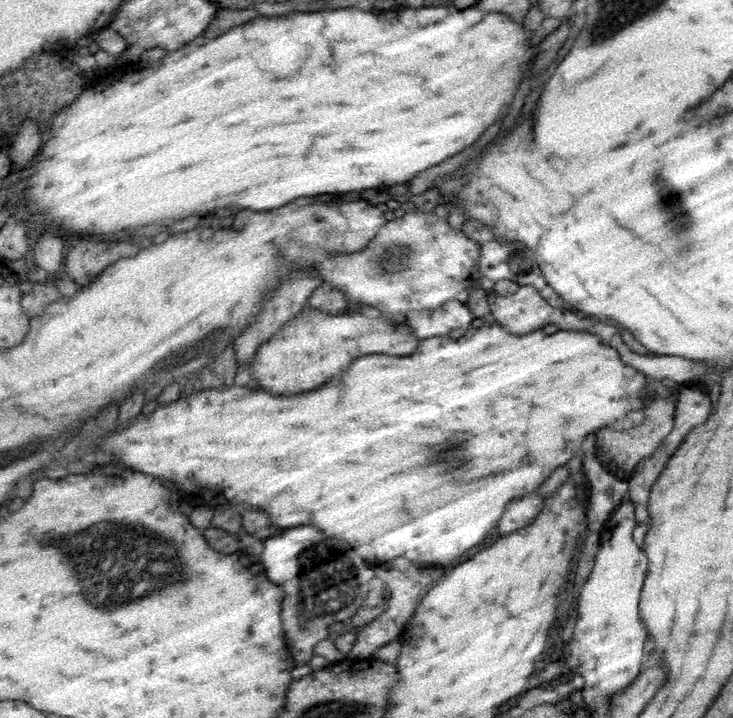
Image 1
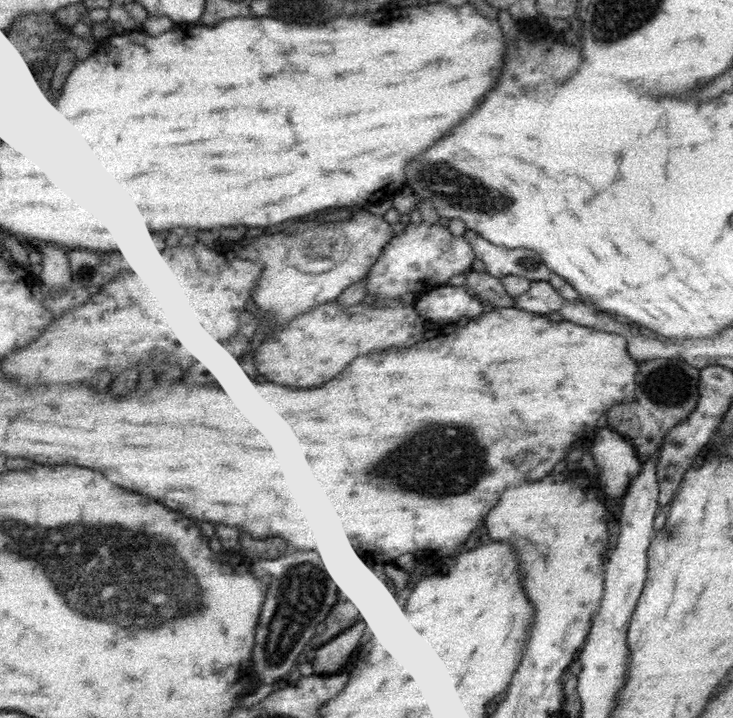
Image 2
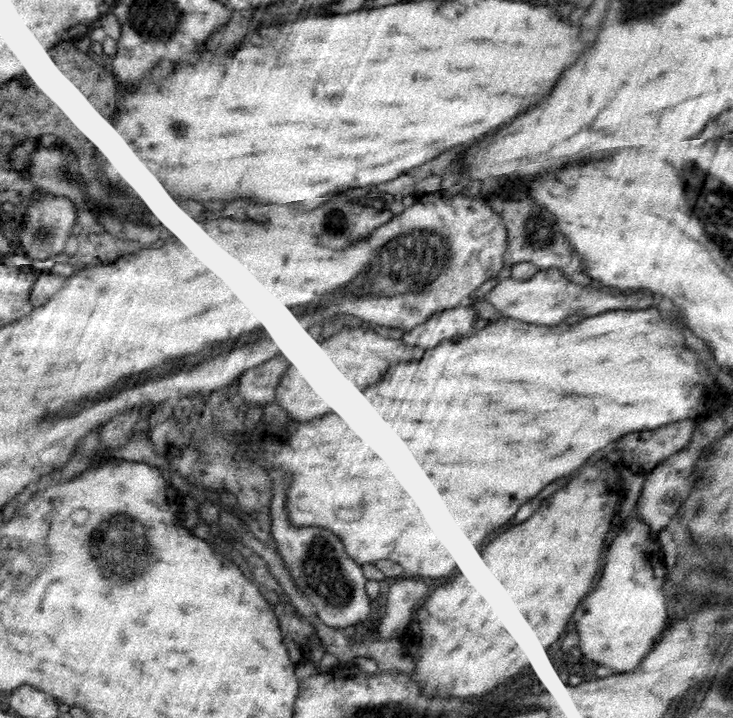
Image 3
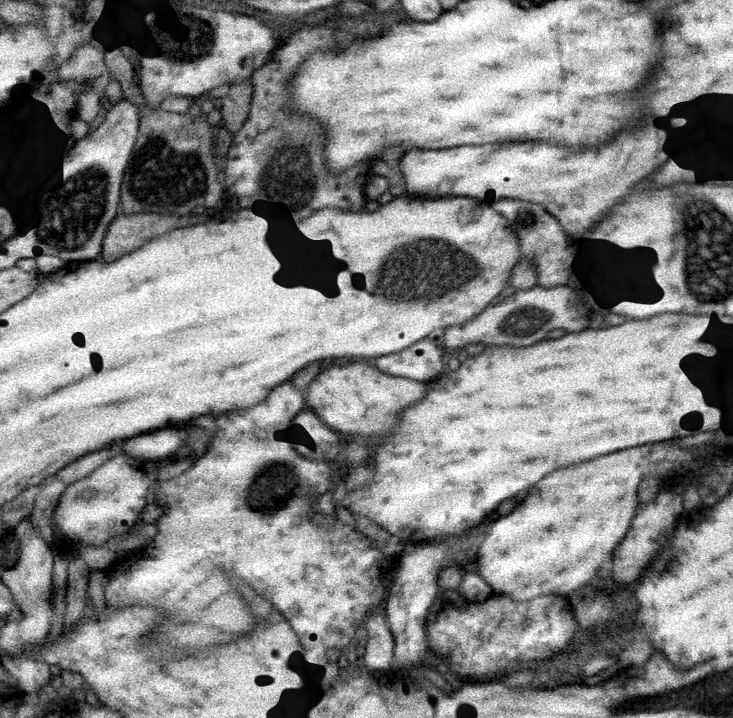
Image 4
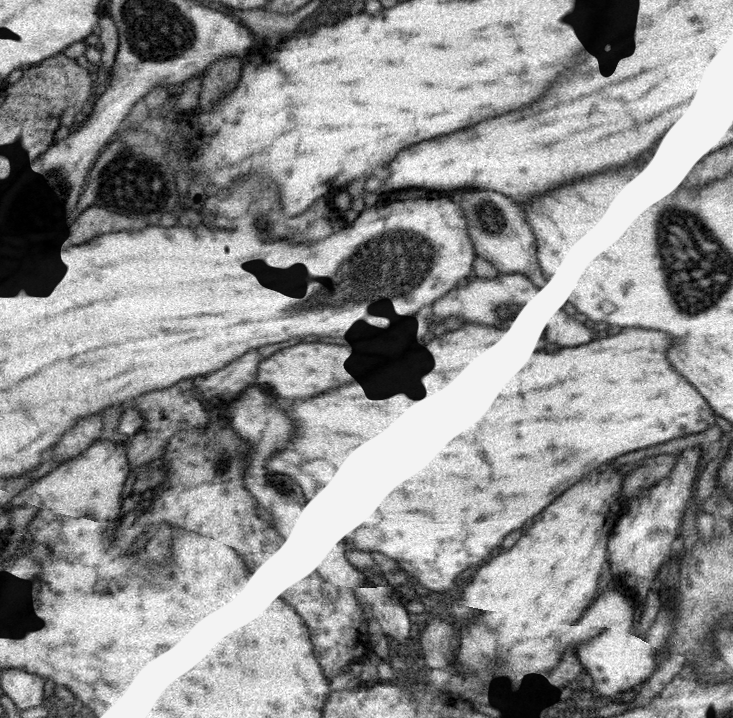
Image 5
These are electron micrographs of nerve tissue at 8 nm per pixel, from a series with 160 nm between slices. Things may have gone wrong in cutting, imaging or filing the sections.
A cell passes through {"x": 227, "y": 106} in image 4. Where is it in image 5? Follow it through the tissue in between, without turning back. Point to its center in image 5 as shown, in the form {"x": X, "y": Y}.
{"x": 221, "y": 76}

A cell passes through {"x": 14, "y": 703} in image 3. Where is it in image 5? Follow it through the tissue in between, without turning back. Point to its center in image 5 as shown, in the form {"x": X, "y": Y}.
{"x": 27, "y": 691}

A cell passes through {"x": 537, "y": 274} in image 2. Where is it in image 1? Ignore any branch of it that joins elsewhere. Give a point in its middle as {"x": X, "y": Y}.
{"x": 513, "y": 262}

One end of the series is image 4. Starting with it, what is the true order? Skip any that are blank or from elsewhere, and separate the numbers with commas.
4, 5, 3, 1, 2

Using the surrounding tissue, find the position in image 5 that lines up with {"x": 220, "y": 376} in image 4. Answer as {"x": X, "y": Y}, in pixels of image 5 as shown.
{"x": 188, "y": 357}

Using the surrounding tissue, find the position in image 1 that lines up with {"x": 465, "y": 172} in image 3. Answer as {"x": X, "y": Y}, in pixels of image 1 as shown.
{"x": 473, "y": 178}

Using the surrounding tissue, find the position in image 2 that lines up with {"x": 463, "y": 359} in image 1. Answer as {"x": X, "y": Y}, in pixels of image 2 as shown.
{"x": 466, "y": 353}

